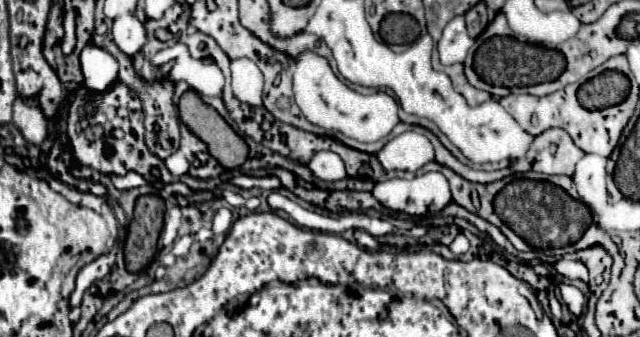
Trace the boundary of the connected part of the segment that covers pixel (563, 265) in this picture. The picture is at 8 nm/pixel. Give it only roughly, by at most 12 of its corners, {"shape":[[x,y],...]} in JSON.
{"shape":[[558,261],[557,272],[570,280],[589,283],[587,267],[578,261]]}

